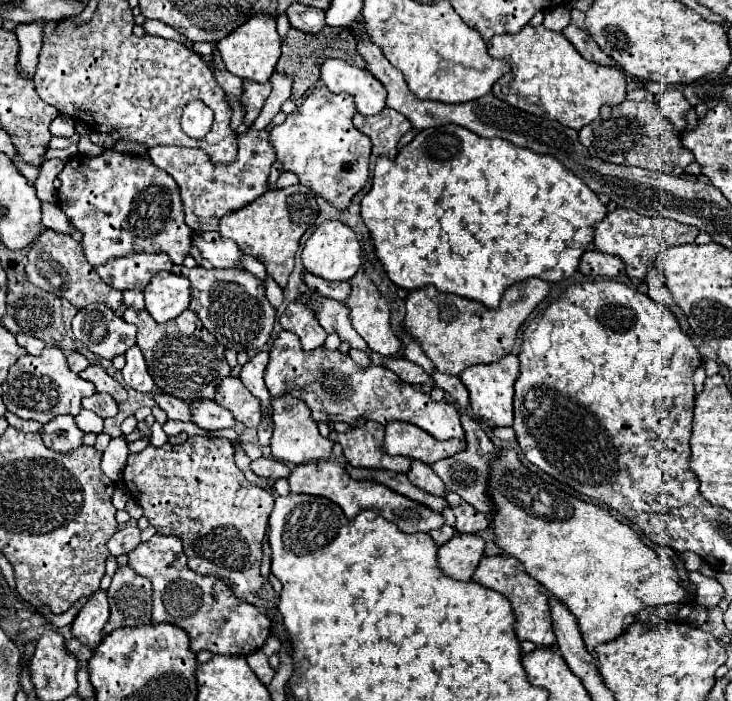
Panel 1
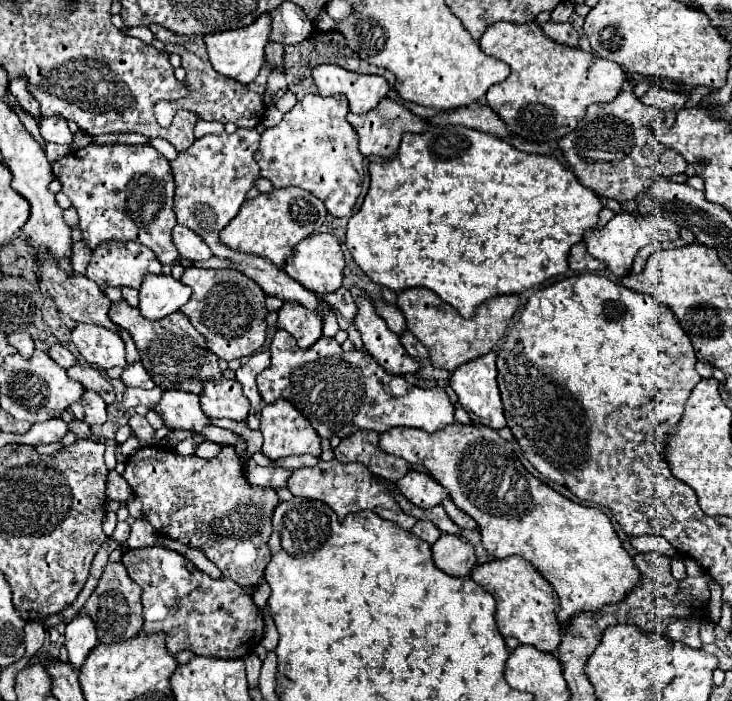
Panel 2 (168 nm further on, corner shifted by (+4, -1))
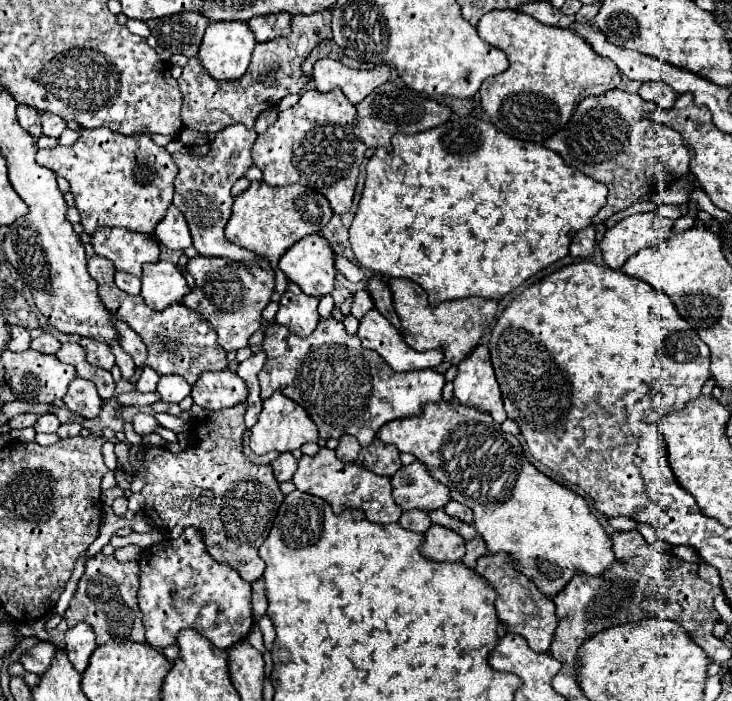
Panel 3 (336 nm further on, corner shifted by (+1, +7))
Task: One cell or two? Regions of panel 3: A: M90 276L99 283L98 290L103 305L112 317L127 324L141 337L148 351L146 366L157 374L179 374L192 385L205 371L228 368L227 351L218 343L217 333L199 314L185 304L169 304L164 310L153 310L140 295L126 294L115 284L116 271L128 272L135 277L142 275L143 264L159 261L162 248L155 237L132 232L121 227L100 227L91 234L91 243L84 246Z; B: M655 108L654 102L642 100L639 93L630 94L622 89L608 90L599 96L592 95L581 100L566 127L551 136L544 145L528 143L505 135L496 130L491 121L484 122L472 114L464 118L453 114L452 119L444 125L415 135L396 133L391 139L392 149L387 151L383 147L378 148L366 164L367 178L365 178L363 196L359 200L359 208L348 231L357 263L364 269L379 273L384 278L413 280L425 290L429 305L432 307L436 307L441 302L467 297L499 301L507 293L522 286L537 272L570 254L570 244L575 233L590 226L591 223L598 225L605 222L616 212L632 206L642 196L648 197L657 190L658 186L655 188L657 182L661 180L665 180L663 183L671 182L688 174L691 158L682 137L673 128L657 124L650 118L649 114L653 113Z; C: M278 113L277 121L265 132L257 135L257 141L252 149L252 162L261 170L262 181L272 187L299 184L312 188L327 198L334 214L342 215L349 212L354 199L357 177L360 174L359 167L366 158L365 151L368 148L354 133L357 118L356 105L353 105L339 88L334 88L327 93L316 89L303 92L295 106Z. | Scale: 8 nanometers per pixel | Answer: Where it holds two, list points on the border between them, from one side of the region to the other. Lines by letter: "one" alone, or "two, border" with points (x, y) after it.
A: two, border (90, 243), (103, 257), (116, 270)
B: two, border (544, 145), (556, 151), (570, 166), (607, 188), (605, 201), (592, 216), (592, 222)
C: one

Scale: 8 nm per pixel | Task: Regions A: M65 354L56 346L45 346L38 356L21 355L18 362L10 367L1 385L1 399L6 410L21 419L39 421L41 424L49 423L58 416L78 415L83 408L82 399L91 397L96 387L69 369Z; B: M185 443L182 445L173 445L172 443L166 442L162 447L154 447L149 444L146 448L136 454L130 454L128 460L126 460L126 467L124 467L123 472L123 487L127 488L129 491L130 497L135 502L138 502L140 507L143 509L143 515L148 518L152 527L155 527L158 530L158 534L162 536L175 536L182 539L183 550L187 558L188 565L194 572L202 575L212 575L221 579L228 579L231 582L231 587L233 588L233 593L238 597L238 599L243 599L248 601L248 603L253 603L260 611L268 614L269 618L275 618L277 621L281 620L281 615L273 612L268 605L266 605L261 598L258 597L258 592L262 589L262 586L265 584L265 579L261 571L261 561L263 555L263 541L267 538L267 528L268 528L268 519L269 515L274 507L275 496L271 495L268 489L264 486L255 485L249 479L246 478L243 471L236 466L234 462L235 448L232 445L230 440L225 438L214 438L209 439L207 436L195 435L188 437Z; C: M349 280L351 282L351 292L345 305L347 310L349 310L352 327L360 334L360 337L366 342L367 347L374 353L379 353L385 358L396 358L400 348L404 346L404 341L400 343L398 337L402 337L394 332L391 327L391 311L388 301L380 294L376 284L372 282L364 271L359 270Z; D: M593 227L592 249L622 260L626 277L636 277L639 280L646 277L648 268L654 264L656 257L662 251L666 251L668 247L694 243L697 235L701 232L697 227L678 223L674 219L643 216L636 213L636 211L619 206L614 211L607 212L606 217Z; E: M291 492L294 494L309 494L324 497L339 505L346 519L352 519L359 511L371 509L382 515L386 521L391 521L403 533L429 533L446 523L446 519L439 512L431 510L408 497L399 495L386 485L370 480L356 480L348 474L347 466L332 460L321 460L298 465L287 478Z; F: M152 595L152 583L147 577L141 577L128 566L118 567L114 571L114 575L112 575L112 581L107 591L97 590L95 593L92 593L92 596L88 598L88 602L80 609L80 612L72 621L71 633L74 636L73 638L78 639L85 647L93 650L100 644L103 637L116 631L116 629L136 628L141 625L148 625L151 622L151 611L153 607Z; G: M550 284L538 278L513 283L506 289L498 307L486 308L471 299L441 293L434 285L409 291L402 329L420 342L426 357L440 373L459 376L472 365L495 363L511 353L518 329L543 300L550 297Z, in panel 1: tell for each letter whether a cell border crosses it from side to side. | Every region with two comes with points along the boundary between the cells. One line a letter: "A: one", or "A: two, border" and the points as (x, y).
A: one
B: one
C: one
D: one
E: one
F: two, border (106, 591), (109, 613), (102, 628), (102, 632), (105, 635)
G: one

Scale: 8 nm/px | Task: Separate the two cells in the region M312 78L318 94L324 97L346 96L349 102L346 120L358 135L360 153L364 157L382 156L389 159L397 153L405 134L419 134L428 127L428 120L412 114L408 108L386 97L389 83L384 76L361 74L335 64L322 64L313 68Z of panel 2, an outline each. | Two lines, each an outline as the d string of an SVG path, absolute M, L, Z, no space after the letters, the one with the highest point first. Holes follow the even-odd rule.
M335 64L313 68L312 78L318 94L324 97L346 96L352 114L374 110L389 91L389 83L384 76L361 74Z
M383 98L378 106L365 114L352 114L349 112L346 116L347 122L352 126L353 130L359 138L360 153L365 157L382 156L389 159L392 154L397 153L402 137L407 133L419 134L428 127L428 120L420 118L412 112L393 100Z

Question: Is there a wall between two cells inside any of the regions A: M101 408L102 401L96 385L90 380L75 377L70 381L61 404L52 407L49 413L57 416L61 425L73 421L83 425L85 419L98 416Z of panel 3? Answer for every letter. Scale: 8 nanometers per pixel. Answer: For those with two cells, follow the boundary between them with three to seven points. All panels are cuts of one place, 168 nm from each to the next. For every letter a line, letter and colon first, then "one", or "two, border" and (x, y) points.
A: two, border (61, 404), (72, 412), (75, 411), (86, 418)

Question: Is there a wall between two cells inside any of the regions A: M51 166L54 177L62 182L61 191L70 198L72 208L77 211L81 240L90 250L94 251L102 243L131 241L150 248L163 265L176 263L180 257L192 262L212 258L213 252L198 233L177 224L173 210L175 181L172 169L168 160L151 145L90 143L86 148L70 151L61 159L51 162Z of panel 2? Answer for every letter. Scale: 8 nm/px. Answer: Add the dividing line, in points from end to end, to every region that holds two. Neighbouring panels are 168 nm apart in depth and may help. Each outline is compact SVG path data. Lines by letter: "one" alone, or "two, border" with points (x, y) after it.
A: two, border (177, 224), (172, 229), (172, 241), (180, 256)

